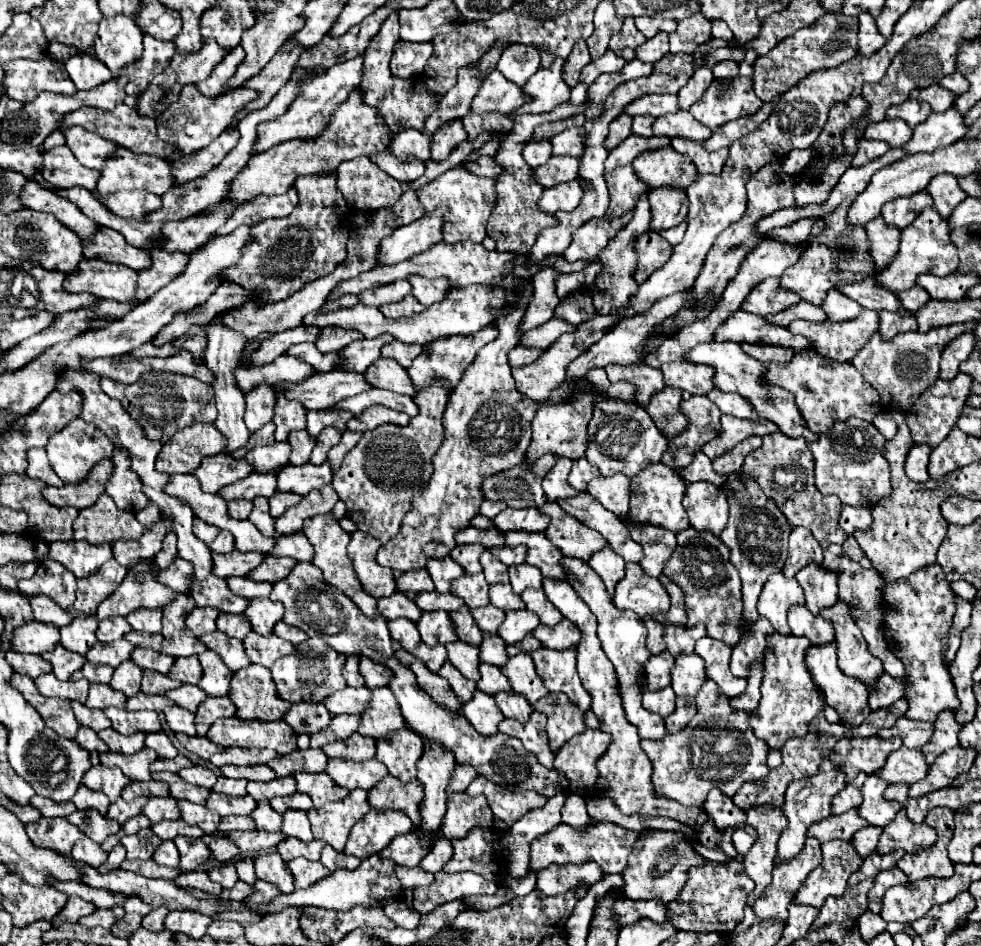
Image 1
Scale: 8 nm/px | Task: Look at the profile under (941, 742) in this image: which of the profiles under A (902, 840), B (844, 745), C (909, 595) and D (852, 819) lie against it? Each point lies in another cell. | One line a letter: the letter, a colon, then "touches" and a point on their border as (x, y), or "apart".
A: apart
B: apart
C: touches (942, 711)
D: apart

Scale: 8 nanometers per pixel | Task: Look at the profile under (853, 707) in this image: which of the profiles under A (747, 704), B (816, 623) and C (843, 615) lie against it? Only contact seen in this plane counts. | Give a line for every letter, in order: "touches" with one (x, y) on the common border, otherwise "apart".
A: apart
B: touches (822, 645)
C: touches (848, 675)

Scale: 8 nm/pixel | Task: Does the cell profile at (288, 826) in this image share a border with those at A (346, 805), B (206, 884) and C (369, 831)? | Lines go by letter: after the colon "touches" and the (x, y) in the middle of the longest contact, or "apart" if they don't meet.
A: touches (310, 825)
B: apart
C: apart

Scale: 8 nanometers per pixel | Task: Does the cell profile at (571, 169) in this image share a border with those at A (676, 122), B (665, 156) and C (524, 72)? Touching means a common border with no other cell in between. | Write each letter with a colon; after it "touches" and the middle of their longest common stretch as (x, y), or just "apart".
A: apart
B: apart
C: apart

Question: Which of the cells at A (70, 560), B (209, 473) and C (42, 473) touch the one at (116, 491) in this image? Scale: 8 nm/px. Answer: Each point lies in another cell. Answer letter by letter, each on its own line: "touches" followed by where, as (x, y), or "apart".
A: apart
B: apart
C: apart

